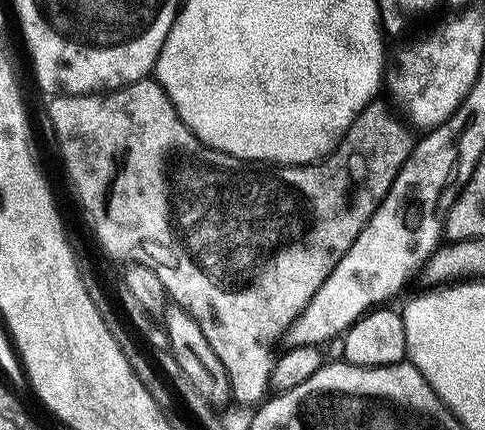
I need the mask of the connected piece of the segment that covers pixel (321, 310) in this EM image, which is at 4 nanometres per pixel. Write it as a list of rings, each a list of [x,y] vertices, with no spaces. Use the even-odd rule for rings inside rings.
[[[449,116],[446,123],[436,128],[436,134],[427,131],[425,135],[415,143],[414,149],[410,151],[409,158],[404,162],[402,169],[396,174],[396,178],[392,182],[392,186],[388,190],[388,194],[380,202],[378,209],[372,214],[372,218],[364,226],[364,230],[360,230],[360,234],[356,238],[356,242],[352,242],[352,246],[348,250],[348,254],[344,254],[344,258],[340,258],[340,262],[336,262],[336,266],[328,274],[328,278],[320,286],[320,290],[316,290],[314,297],[308,302],[308,306],[299,316],[297,322],[291,326],[288,333],[289,343],[293,346],[308,346],[309,344],[325,345],[325,340],[330,340],[333,336],[341,337],[345,334],[350,326],[366,315],[375,306],[385,305],[390,299],[413,278],[414,275],[421,273],[425,269],[426,263],[424,258],[430,258],[433,255],[432,246],[440,246],[436,243],[436,234],[444,234],[440,230],[436,230],[432,224],[432,214],[424,214],[426,208],[418,208],[422,204],[418,202],[434,202],[432,198],[438,194],[440,184],[450,168],[454,150],[442,150],[448,148],[448,144],[452,144],[452,134],[460,134],[456,132],[456,124],[458,120],[453,120]]]

